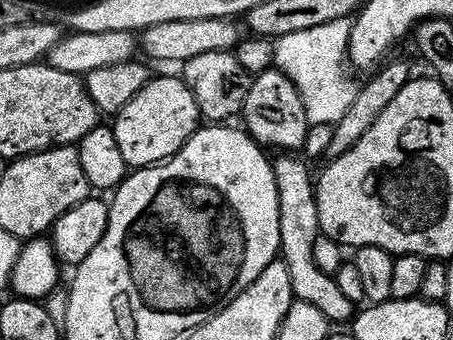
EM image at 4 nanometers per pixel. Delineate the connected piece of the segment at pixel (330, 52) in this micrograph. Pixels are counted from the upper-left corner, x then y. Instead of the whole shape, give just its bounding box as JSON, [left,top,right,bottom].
[274,18,359,125]

